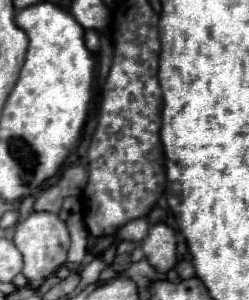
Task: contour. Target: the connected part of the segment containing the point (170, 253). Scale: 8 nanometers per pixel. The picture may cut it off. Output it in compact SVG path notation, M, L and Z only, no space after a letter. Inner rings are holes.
M153 225L147 239L141 243L141 249L157 273L167 273L177 263L175 233L167 225Z

